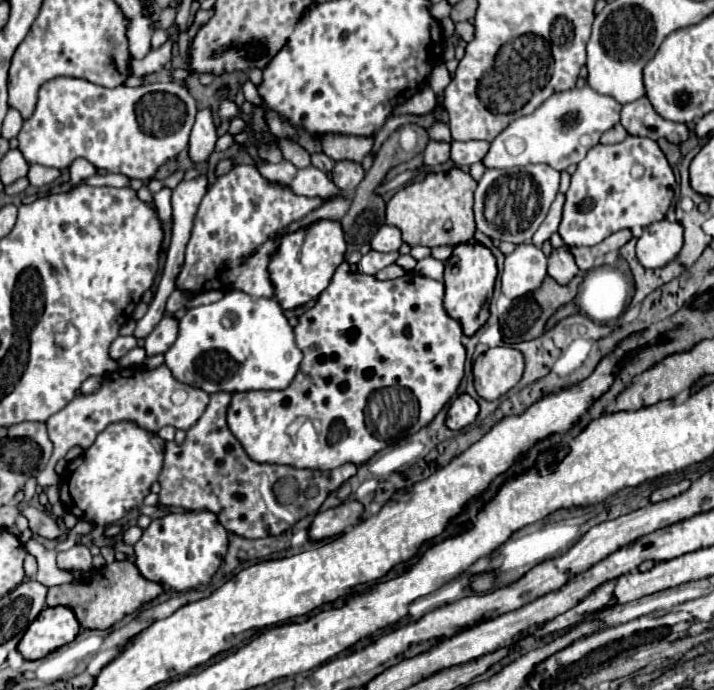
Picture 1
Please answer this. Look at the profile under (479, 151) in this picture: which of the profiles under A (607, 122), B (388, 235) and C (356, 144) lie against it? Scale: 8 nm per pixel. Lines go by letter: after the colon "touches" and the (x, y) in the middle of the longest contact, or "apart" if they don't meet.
A: touches (486, 152)
B: apart
C: apart

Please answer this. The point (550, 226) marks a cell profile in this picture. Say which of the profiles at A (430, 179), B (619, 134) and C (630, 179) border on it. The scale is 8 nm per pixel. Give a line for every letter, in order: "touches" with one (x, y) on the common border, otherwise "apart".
A: apart
B: apart
C: touches (561, 212)

